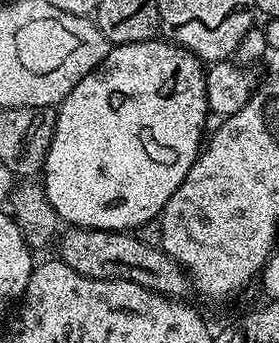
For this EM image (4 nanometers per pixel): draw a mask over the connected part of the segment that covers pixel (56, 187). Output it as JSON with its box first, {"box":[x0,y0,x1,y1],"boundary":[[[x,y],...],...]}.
{"box":[43,39,210,231],"boundary":[[[154,39],[151,41],[140,41],[139,43],[127,43],[126,45],[115,45],[109,50],[104,61],[92,69],[67,96],[61,100],[57,109],[57,122],[53,138],[47,151],[45,168],[43,170],[43,186],[46,197],[51,203],[60,220],[66,226],[78,229],[115,229],[118,231],[136,231],[143,223],[154,220],[165,210],[167,199],[175,195],[179,183],[191,171],[198,153],[203,148],[205,133],[205,117],[210,116],[209,104],[207,103],[207,87],[205,86],[205,70],[201,58],[195,56],[191,51],[173,44],[172,41]]]}

